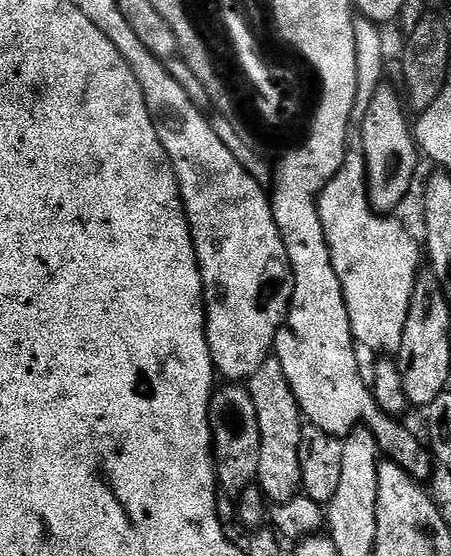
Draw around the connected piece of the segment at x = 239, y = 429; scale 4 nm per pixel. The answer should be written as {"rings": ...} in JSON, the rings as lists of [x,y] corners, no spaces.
{"rings":[[[223,384],[212,389],[209,400],[209,428],[211,429],[211,456],[215,459],[217,486],[230,496],[236,496],[257,479],[257,460],[261,434],[257,414],[248,387],[243,384]]]}

